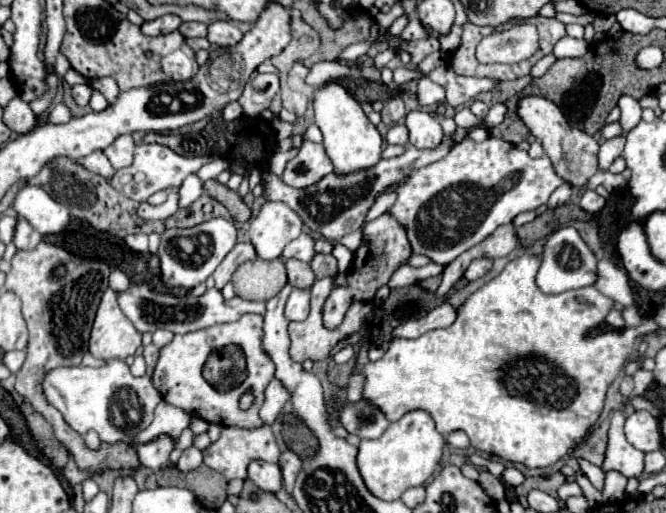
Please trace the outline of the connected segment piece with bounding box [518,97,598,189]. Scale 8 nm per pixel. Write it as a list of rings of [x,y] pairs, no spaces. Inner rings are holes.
[[[522,97],[518,103],[518,115],[524,119],[530,133],[542,143],[544,153],[550,157],[554,171],[572,187],[582,189],[588,179],[598,171],[598,141],[592,135],[570,127],[562,111],[554,103],[548,103],[548,99]]]

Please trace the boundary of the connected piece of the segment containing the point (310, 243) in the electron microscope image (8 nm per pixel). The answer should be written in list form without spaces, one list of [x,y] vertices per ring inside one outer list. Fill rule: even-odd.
[[[302,233],[298,239],[294,239],[286,249],[284,249],[284,259],[300,259],[300,261],[306,261],[310,263],[316,255],[316,249],[314,249],[314,243],[316,239],[310,235],[310,233]]]

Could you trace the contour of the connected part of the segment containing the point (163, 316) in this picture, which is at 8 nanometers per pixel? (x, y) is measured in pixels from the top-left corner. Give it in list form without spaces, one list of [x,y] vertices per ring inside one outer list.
[[[132,281],[126,291],[118,293],[118,305],[120,305],[122,313],[134,323],[134,327],[140,333],[146,333],[146,331],[152,333],[156,329],[168,329],[172,333],[188,333],[188,331],[198,331],[198,329],[210,327],[210,325],[236,321],[244,313],[264,315],[262,301],[244,301],[240,297],[226,301],[218,289],[208,289],[200,297],[190,297],[190,295],[174,297],[174,295],[164,295],[164,293],[154,291],[148,283],[132,283]]]

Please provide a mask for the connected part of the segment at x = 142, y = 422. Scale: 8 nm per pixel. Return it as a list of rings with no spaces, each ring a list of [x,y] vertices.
[[[112,359],[102,367],[60,367],[48,371],[42,381],[46,399],[64,415],[66,423],[80,435],[94,429],[102,441],[116,443],[132,437],[132,431],[140,433],[152,423],[154,409],[162,401],[162,395],[152,385],[150,375],[134,377],[128,365],[120,359]]]

